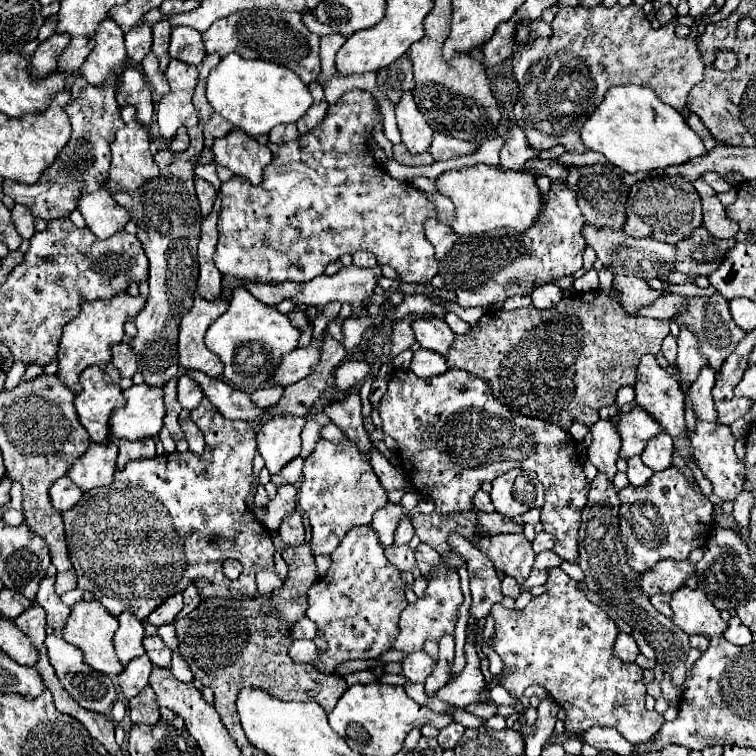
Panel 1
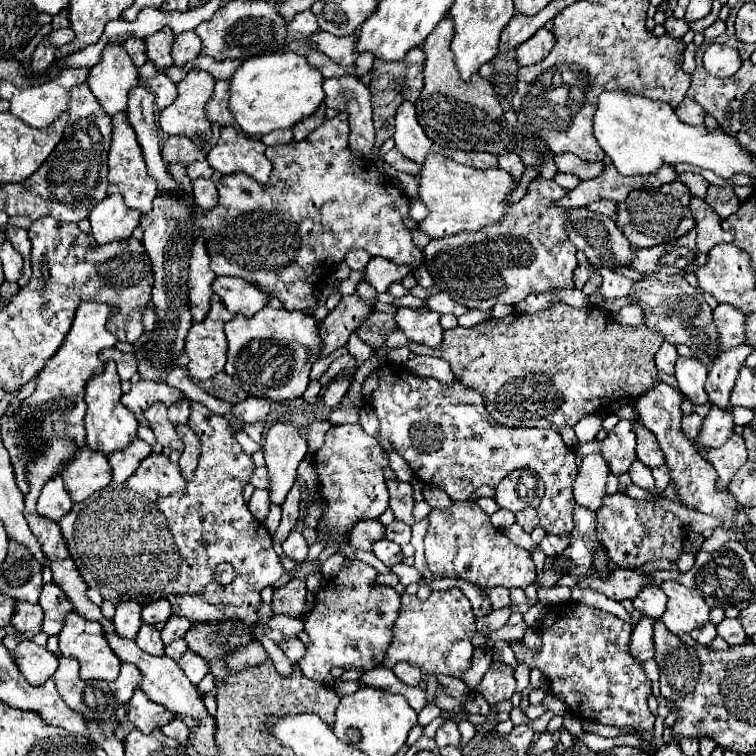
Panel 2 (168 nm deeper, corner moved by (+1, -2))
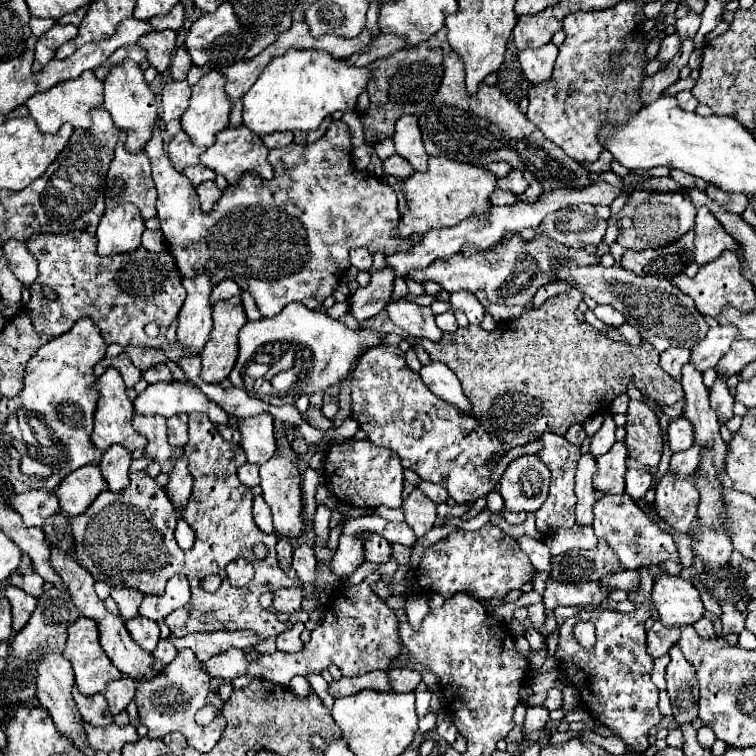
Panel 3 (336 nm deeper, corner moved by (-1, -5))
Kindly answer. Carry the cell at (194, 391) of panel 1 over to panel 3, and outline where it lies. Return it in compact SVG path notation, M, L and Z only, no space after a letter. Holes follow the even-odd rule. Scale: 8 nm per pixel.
M173 415L167 419L167 437L173 447L183 447L187 443L187 415Z

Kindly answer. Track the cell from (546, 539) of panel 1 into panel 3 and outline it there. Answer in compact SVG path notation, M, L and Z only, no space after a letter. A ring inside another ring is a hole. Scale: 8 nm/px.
M575 525L571 529L559 529L555 535L545 539L545 545L551 555L561 555L569 549L593 549L597 545L597 537L591 527Z

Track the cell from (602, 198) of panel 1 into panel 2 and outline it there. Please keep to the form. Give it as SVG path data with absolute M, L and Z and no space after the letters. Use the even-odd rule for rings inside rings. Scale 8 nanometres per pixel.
M599 200L599 202L591 202L587 208L593 210L593 212L601 212L605 216L613 216L615 210L617 210L617 204L613 204L609 200Z

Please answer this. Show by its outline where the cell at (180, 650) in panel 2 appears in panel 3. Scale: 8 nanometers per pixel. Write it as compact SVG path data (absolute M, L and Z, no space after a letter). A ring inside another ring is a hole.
M183 649L177 653L177 657L163 669L163 673L151 681L139 683L137 685L137 693L135 693L135 703L139 709L139 721L147 727L147 737L149 739L157 739L157 737L165 737L167 733L173 731L181 731L187 737L187 743L191 747L195 747L201 753L207 753L215 747L215 743L219 741L221 733L223 733L223 725L225 725L225 717L219 713L215 717L213 723L209 723L207 727L201 727L195 723L195 713L205 707L205 705L215 705L215 707L223 707L223 701L219 699L217 693L211 693L209 689L209 681L211 677L201 669L199 659L195 657L195 653L191 649Z

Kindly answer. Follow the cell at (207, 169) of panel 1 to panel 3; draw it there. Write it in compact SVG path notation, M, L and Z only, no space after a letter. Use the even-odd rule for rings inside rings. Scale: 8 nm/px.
M201 163L199 165L193 165L193 167L187 167L185 171L183 171L183 175L197 187L197 185L201 185L203 181L209 181L209 179L215 179L215 173L211 171L211 169L207 169L207 167L203 167Z

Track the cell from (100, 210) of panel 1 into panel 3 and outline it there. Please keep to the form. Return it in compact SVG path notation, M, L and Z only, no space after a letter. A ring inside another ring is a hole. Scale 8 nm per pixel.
M125 203L113 209L105 209L97 225L97 251L101 255L127 253L141 245L141 233L145 223L135 205Z

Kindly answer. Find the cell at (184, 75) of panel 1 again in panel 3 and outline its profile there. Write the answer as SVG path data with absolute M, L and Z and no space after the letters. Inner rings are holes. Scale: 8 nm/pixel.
M211 71L191 87L189 107L181 115L181 129L193 145L207 149L215 135L229 125L229 113L231 103L223 97L223 77L219 71Z

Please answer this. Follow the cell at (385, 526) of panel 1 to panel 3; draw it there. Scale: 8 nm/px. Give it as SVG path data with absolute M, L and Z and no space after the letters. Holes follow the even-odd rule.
M341 535L339 537L339 547L329 563L331 571L339 577L345 579L349 577L363 561L365 561L365 551L363 551L365 539L359 535Z

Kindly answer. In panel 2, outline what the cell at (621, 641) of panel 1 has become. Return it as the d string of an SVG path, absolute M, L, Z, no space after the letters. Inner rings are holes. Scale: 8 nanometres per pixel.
M641 618L631 636L631 656L639 662L645 662L651 660L653 654L653 618Z

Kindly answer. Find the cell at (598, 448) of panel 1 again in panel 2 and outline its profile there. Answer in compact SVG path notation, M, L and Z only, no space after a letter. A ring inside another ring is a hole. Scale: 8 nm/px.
M589 454L579 464L579 474L573 482L575 502L587 510L599 510L605 496L605 482L609 476L609 466L601 454Z

